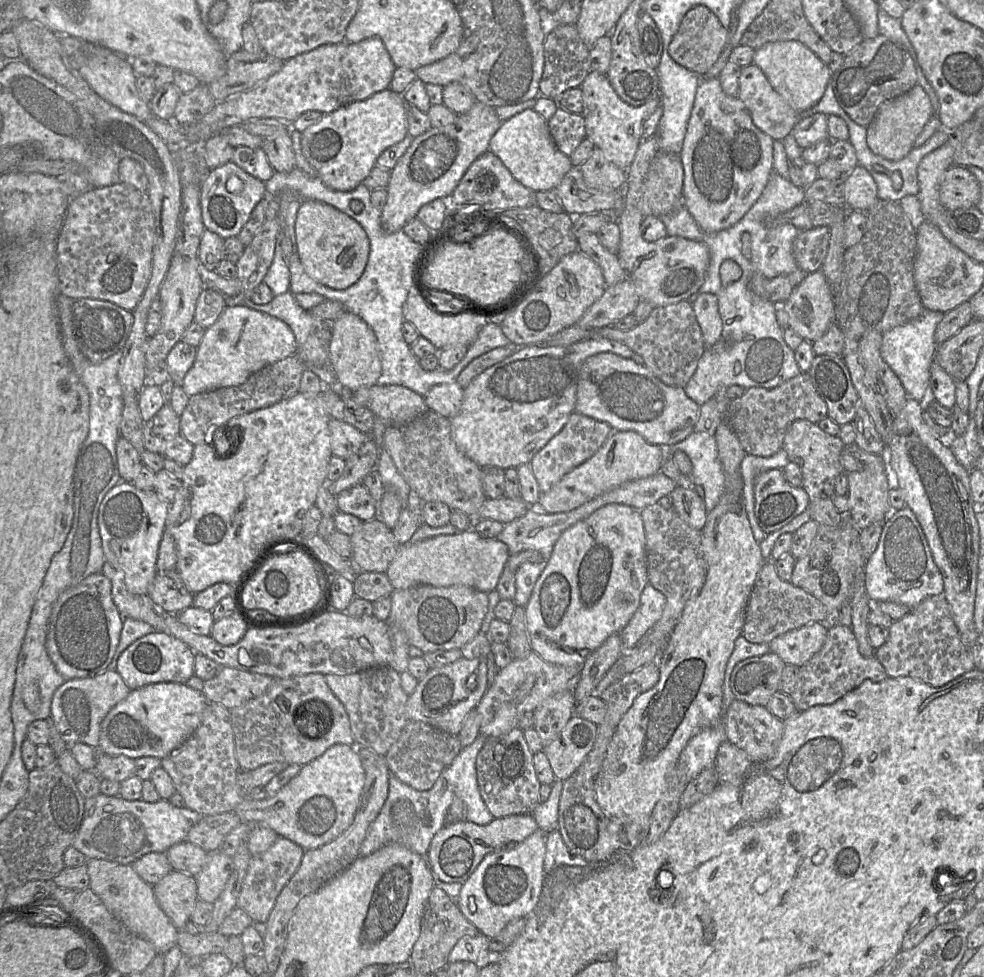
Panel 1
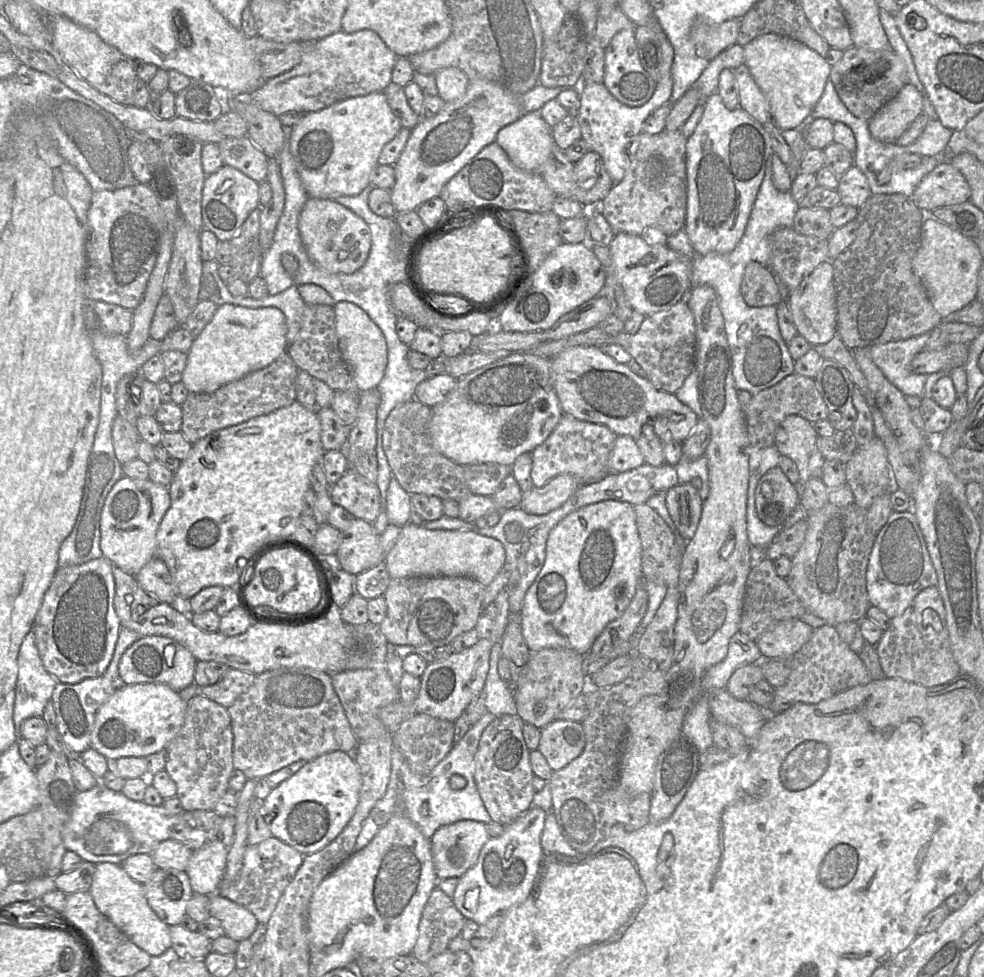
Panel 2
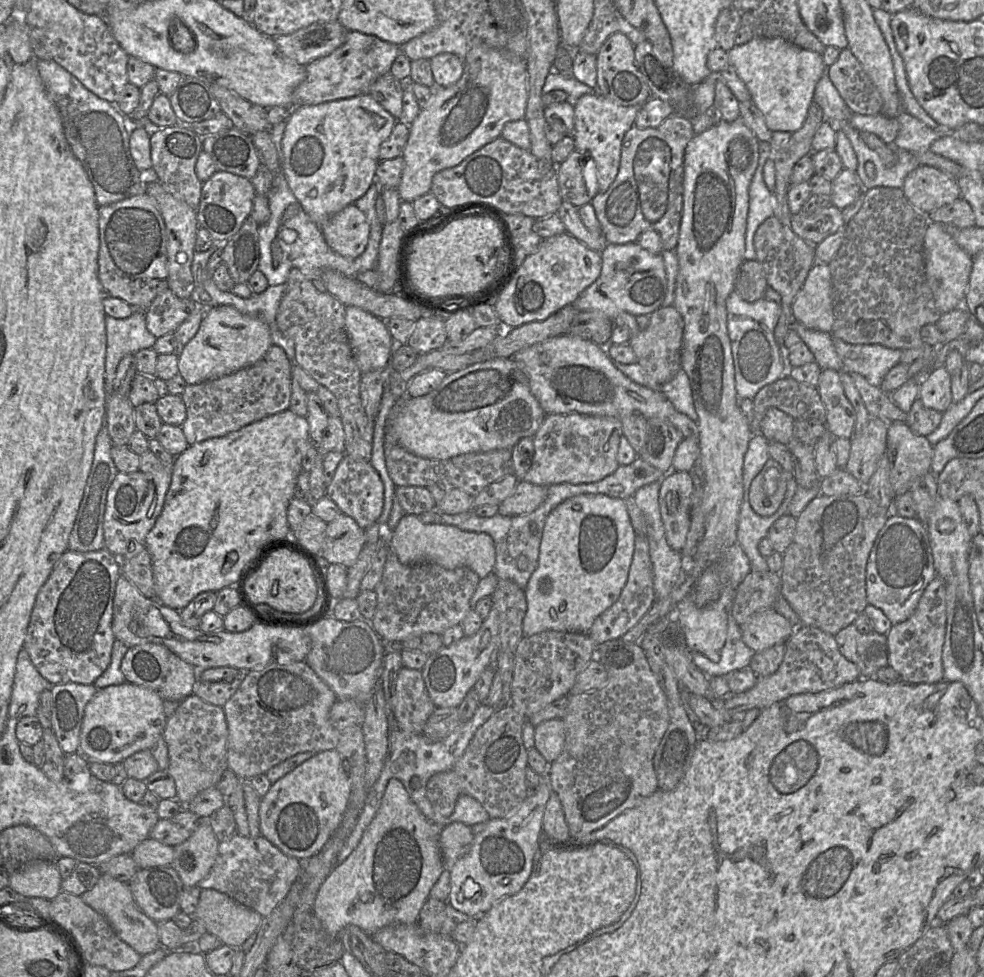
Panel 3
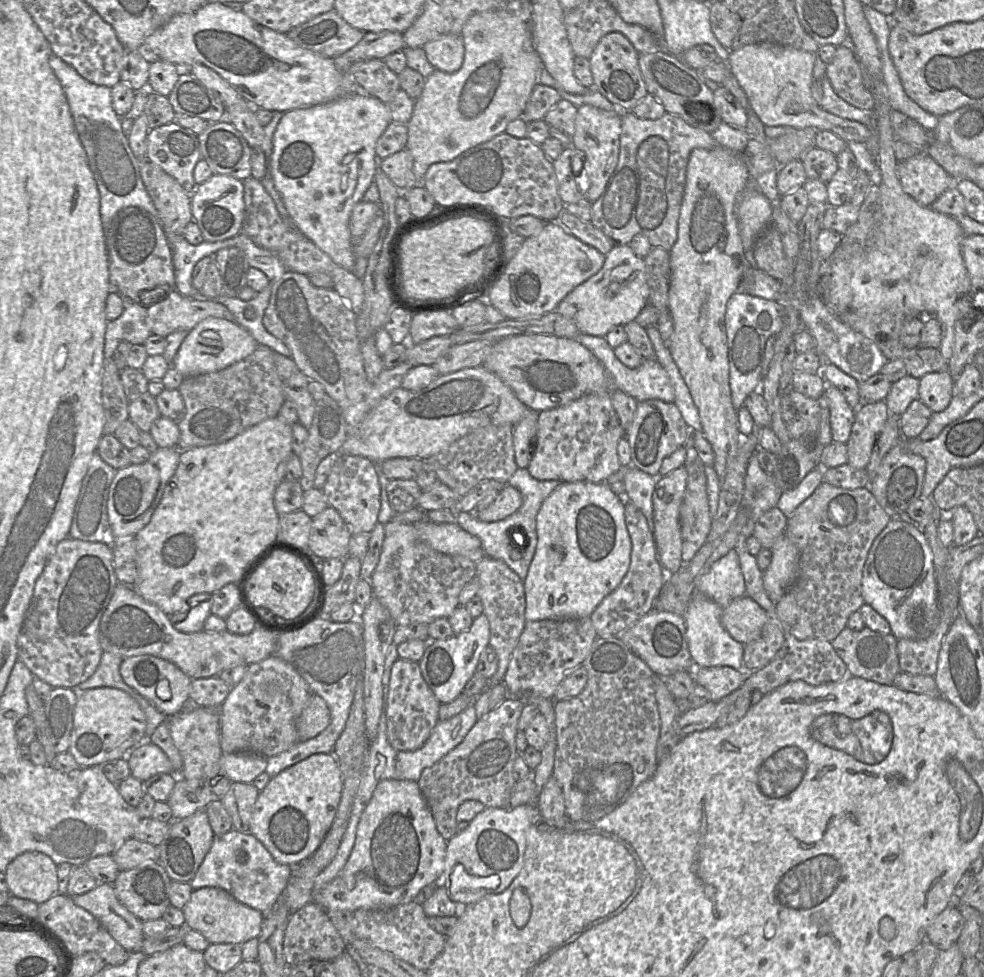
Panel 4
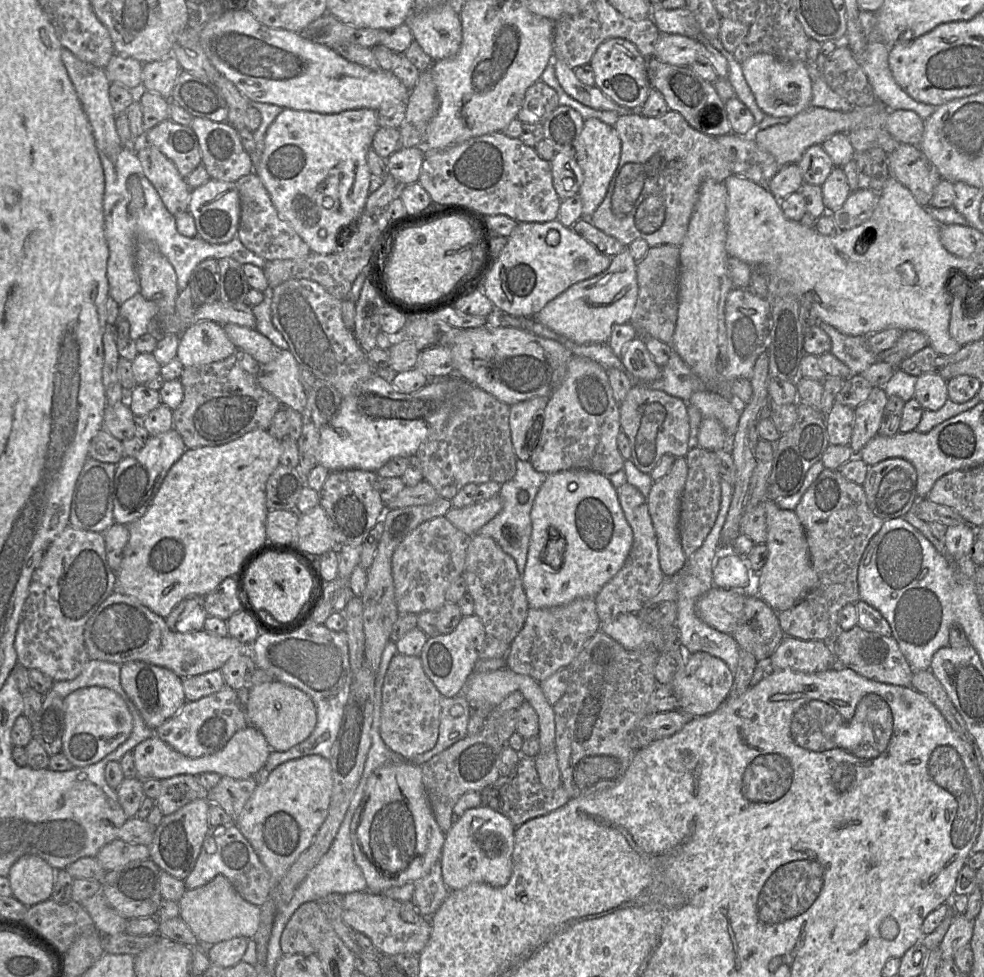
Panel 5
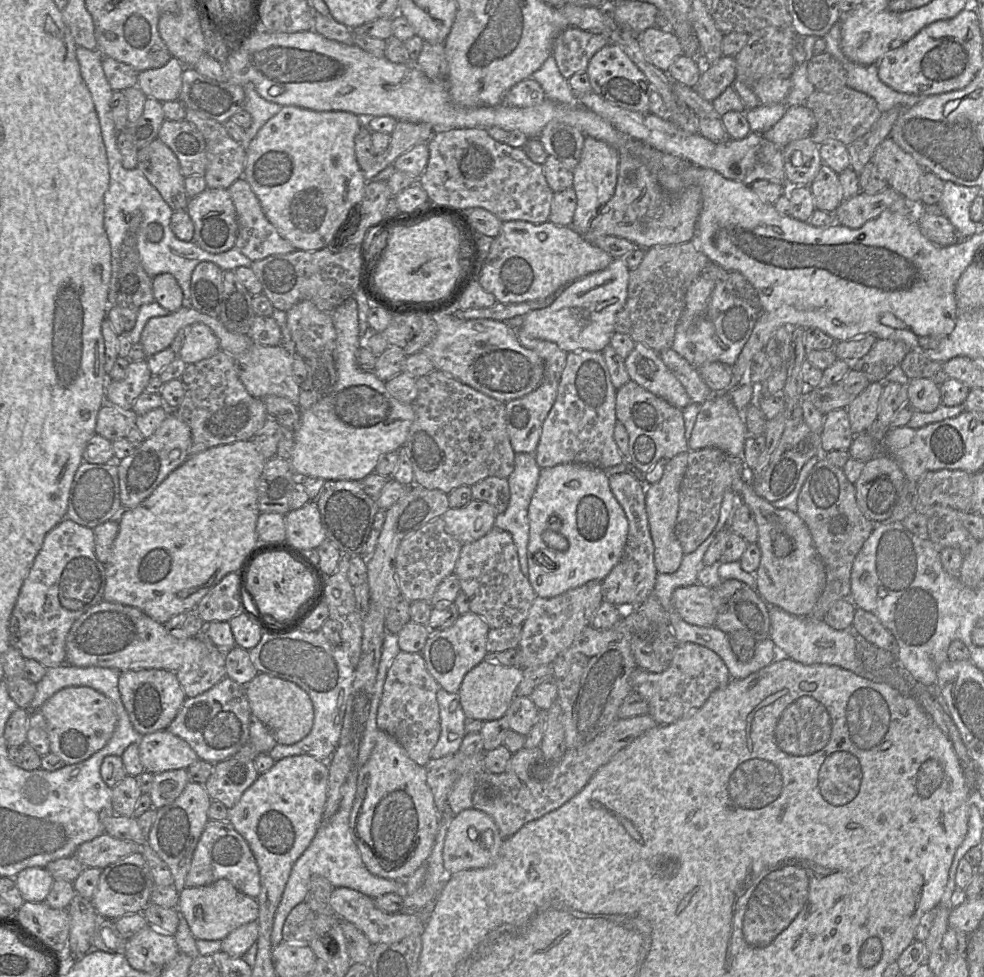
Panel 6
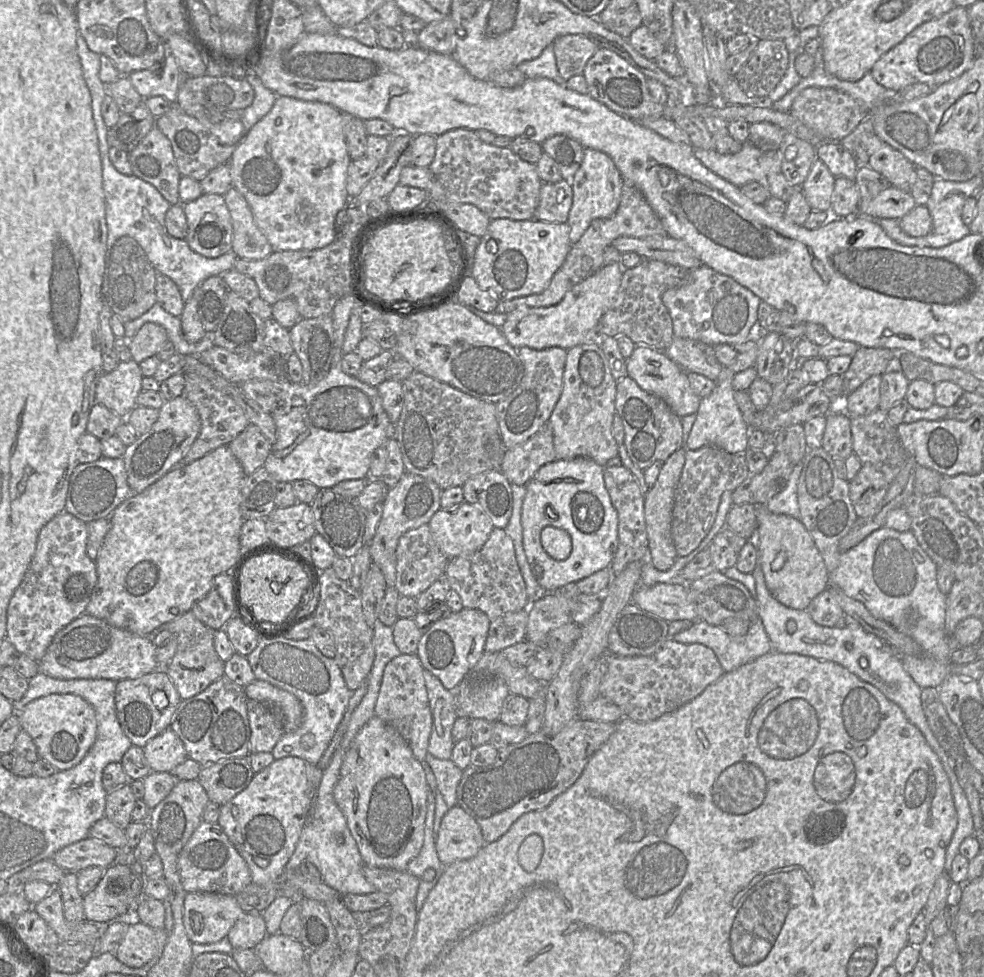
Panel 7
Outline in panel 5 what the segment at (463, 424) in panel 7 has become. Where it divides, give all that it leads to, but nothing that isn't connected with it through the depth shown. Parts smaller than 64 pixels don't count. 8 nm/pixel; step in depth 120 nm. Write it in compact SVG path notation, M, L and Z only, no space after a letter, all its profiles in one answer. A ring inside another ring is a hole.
M458 374L431 379L442 379L448 383L451 413L438 435L432 435L418 448L415 456L420 460L423 479L430 483L440 497L452 500L460 489L469 483L497 482L503 484L516 473L517 456L511 439L509 424L510 406L492 394L468 382Z

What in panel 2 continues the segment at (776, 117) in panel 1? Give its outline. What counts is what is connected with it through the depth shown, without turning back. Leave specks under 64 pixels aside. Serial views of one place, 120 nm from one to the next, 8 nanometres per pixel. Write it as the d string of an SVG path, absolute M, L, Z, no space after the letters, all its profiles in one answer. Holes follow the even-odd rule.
M745 64L732 69L739 88L739 107L760 124L772 121L768 101Z

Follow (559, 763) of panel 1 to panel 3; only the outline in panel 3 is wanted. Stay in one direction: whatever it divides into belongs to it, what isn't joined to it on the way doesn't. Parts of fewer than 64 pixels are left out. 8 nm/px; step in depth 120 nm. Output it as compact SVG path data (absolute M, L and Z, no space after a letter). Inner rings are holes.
M561 719L544 721L535 727L534 748L549 764L561 754L565 743L565 733L565 724Z

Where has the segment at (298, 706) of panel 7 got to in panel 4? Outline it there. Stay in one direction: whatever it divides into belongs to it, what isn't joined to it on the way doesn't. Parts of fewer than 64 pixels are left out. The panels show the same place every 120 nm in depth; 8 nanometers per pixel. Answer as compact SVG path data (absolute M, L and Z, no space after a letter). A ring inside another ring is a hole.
M312 695L307 706L296 721L299 741L306 741L320 734L330 723L330 711L318 695Z

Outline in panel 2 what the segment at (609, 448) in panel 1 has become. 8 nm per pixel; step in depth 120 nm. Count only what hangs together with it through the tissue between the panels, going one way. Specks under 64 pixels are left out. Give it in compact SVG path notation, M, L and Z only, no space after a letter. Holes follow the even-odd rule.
M618 435L608 460L609 473L621 473L645 463L636 440L629 435ZM573 475L556 476L541 488L523 492L519 507L529 514L548 514L563 505L580 486Z

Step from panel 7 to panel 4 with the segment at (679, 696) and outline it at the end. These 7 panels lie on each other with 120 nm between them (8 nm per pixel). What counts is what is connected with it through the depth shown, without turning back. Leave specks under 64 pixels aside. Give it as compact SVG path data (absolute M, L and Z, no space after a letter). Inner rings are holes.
M729 666L694 667L692 672L696 684L703 686L709 693L712 702L717 702L740 688L748 672L740 672Z

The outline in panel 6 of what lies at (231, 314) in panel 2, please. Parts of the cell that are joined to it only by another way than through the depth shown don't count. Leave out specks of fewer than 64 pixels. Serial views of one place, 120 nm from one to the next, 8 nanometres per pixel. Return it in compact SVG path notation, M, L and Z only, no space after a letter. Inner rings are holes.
M202 323L187 327L183 345L178 356L185 364L191 364L213 356L220 345L213 331Z

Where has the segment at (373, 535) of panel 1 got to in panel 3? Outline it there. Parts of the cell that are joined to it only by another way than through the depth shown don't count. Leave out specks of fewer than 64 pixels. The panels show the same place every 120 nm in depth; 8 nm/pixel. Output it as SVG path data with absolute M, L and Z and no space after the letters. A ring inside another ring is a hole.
M340 513L328 523L326 536L317 555L330 564L353 566L366 545L365 529L361 528L350 516Z

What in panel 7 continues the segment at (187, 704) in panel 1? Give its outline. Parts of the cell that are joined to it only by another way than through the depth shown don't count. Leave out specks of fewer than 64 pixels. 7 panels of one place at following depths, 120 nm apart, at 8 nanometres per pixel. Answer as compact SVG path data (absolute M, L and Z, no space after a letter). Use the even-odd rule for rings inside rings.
M50 694L28 703L17 712L22 730L33 740L39 758L48 761L57 771L79 764L97 736L97 719L93 707L74 694Z

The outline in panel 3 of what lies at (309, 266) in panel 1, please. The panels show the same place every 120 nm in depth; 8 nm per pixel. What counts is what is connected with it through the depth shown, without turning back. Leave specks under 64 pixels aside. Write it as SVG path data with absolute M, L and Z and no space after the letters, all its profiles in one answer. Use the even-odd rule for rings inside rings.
M350 204L323 222L321 231L334 252L355 259L367 248L370 224L366 215Z

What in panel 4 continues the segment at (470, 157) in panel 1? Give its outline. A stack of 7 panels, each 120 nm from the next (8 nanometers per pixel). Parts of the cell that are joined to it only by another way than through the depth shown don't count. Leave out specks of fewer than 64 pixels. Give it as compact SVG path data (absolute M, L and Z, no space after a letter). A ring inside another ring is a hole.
M517 7L474 13L463 25L461 37L464 43L464 61L461 68L454 73L434 69L425 79L424 89L415 100L414 111L407 124L406 149L414 159L416 184L422 183L432 164L452 161L470 148L505 132L510 122L523 117L530 95L539 84L543 63L534 47L529 19Z

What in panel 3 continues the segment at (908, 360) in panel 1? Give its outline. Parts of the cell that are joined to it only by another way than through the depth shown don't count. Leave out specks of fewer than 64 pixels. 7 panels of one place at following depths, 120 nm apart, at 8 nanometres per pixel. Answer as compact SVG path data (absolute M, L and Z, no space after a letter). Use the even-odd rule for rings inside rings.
M833 337L833 344L844 371L859 373L877 387L889 370L900 363L903 352L879 344L849 344L837 337Z

